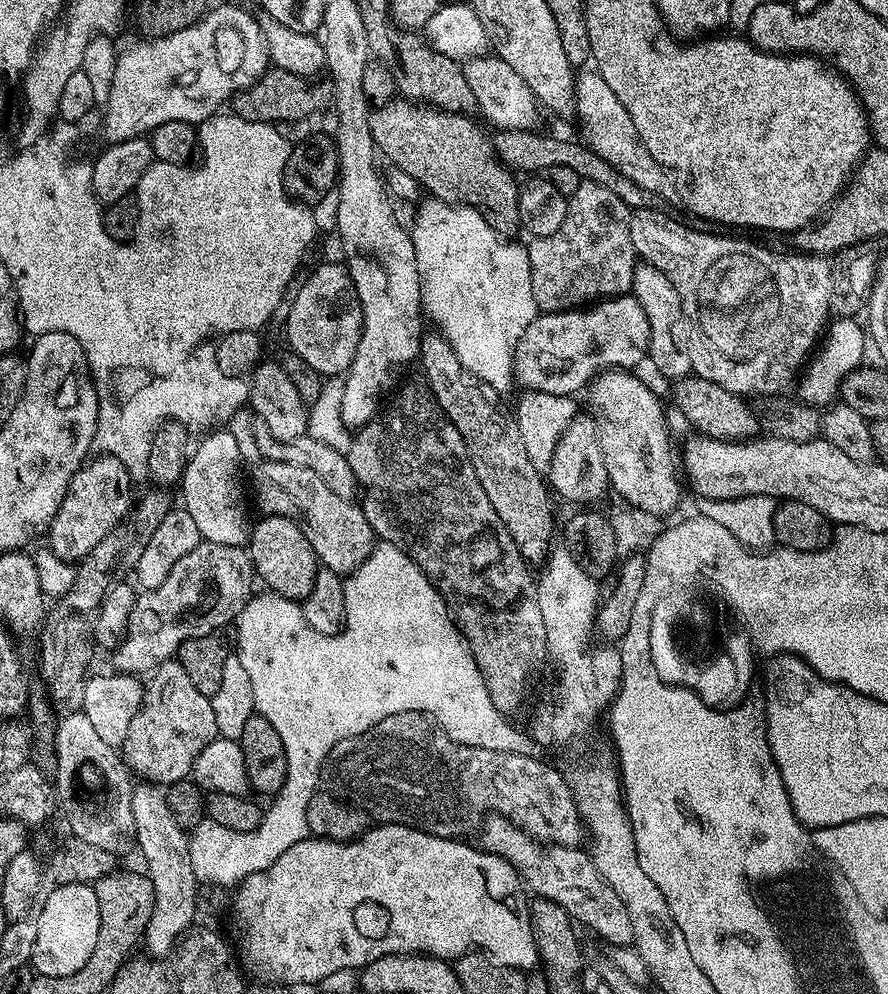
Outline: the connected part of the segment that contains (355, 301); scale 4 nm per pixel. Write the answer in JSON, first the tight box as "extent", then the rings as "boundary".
{"extent":[288,264,364,378],"boundary":[[[324,264],[317,272],[308,276],[308,281],[295,289],[291,297],[292,309],[288,312],[288,344],[295,355],[301,356],[314,370],[320,372],[321,377],[336,378],[347,373],[352,366],[352,360],[360,345],[360,335],[364,330],[364,310],[360,306],[360,298],[356,292],[356,285],[352,283],[352,277],[346,271],[345,265]]]}

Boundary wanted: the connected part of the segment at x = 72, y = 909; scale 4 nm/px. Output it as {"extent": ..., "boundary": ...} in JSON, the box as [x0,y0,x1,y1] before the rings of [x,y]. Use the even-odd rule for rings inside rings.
{"extent":[31,884,100,976],"boundary":[[[67,884],[58,886],[43,897],[44,905],[36,917],[36,941],[31,967],[42,976],[69,976],[94,954],[94,942],[98,942],[100,915],[96,889],[91,884]]]}

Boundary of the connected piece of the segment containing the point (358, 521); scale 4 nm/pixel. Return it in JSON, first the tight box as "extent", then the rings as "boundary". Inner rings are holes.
{"extent":[256,460,378,574],"boundary":[[[264,460],[260,466],[256,472],[256,504],[261,508],[261,513],[269,516],[289,516],[290,519],[299,522],[310,546],[316,551],[317,561],[323,567],[341,574],[351,574],[355,568],[362,566],[362,562],[366,562],[366,558],[378,543],[378,537],[373,532],[370,522],[364,517],[359,503],[351,504],[351,499],[334,494],[334,490],[330,490],[330,486],[326,486],[326,482],[309,468],[274,460]]]}

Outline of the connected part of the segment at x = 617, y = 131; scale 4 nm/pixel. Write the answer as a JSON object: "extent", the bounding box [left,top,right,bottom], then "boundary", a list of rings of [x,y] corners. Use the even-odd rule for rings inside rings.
{"extent":[575,71,674,193],"boundary":[[[581,71],[576,78],[576,111],[575,115],[580,116],[580,124],[584,127],[586,142],[619,175],[626,177],[641,193],[644,192],[668,192],[673,191],[674,184],[669,173],[657,160],[646,150],[638,130],[634,128],[634,118],[626,112],[626,106],[618,100],[618,94],[606,86],[599,71]]]}

